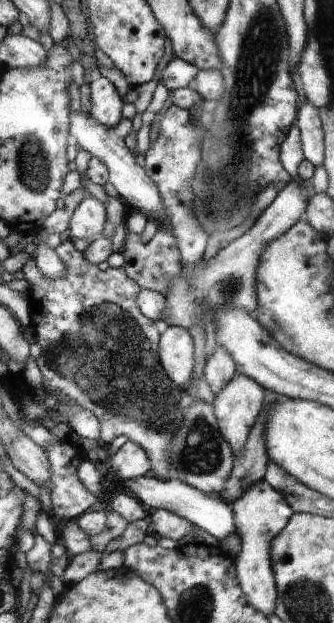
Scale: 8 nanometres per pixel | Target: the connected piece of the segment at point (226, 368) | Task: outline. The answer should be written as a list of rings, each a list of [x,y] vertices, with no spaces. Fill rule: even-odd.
[[[221,347],[212,349],[203,369],[204,380],[210,390],[218,395],[233,380],[236,374],[236,366],[229,353]]]

